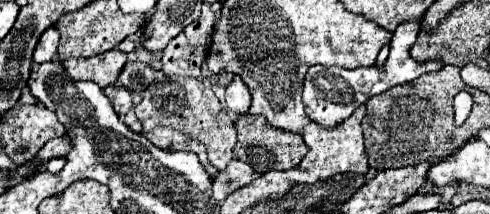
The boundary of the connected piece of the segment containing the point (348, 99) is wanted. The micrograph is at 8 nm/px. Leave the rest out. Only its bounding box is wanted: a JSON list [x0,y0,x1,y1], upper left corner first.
[303,24,443,128]

